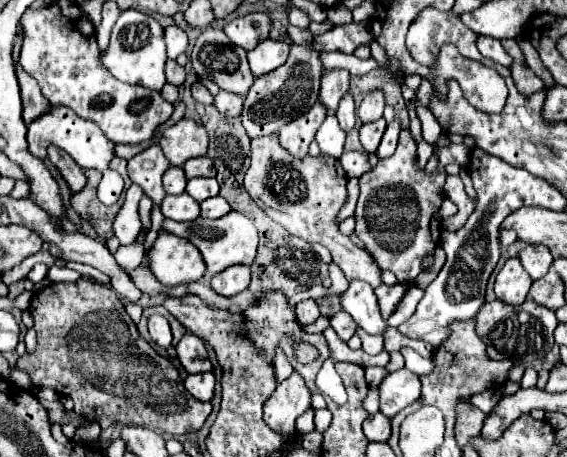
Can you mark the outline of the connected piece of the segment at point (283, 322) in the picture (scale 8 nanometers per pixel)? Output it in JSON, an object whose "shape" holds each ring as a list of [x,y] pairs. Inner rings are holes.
{"shape":[[[262,293],[262,295],[260,295],[260,303],[258,303],[256,307],[246,309],[244,315],[246,315],[246,323],[248,323],[248,337],[252,337],[252,343],[260,349],[260,353],[262,353],[268,361],[272,361],[272,359],[274,359],[274,347],[276,347],[276,345],[282,345],[282,349],[284,349],[284,353],[288,355],[288,359],[290,359],[294,371],[298,371],[298,373],[304,377],[308,389],[310,389],[312,393],[320,393],[320,389],[316,387],[314,381],[316,381],[316,373],[320,371],[322,363],[330,357],[330,347],[328,347],[324,335],[310,335],[310,333],[304,333],[304,331],[300,329],[300,325],[296,323],[296,315],[292,313],[292,309],[290,309],[288,303],[286,303],[286,295],[284,295],[284,293]],[[296,341],[304,341],[304,343],[310,343],[312,347],[316,347],[316,349],[318,349],[318,359],[314,359],[312,363],[306,363],[306,365],[300,363],[300,361],[296,359],[296,355],[292,353],[292,345],[294,345]]]}

